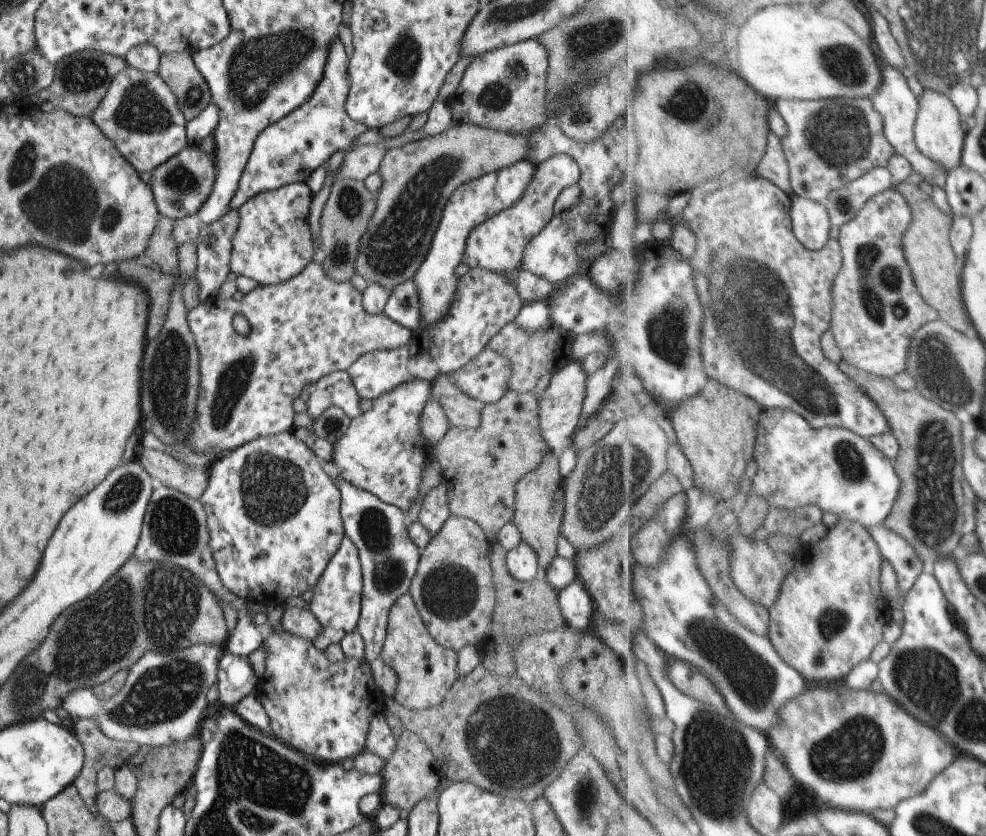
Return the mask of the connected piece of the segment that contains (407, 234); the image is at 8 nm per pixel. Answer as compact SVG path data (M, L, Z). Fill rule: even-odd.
M459 124L449 127L447 130L444 130L435 136L428 136L419 140L408 142L403 146L395 146L394 148L392 147L385 150L380 165L376 170L381 179L379 190L377 194L375 194L376 205L373 214L369 219L367 228L357 243L357 250L354 260L354 272L358 274L358 276L361 276L365 282L380 284L384 289L386 287L396 287L398 284L412 279L416 274L416 270L419 268L420 262L425 258L426 252L430 247L434 232L436 231L440 218L442 217L444 206L450 199L450 196L454 193L454 190L457 189L459 185L465 184L470 180L479 178L487 173L495 172L496 170L501 170L503 167L509 166L511 163L524 159L524 156L528 153L528 148L530 147L528 144L528 136L533 131L536 131L536 128L532 129L525 135L509 135L508 133L502 133L501 131L494 131L491 129L484 129L475 125Z

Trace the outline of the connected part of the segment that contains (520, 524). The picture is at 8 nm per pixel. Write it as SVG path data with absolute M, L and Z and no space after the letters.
M549 452L542 457L539 466L525 473L514 486L514 511L511 522L517 527L521 540L525 541L538 558L537 574L544 573L544 568L556 555L555 542L559 536L559 522L563 514L563 479L559 475L557 459Z

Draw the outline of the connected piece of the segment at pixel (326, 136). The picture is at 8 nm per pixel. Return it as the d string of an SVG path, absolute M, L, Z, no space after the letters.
M335 37L327 47L321 78L309 98L283 118L264 128L252 143L252 149L240 174L230 209L238 209L247 199L260 192L272 191L291 183L305 183L310 174L334 152L346 150L368 128L352 121L345 112L348 93L348 59L343 44Z

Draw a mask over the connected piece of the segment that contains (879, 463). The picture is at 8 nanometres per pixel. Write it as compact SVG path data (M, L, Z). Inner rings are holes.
M764 409L758 422L758 438L754 458L758 470L753 478L755 494L771 498L778 508L823 508L834 512L840 520L854 520L870 528L883 526L883 520L894 509L902 478L897 476L893 461L875 445L855 431L845 427L815 429L807 419L791 409Z

